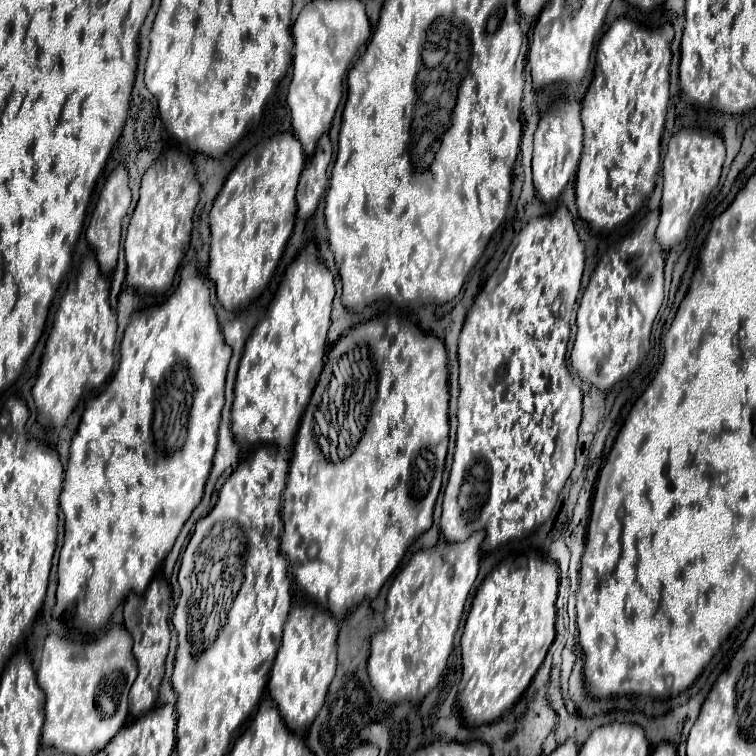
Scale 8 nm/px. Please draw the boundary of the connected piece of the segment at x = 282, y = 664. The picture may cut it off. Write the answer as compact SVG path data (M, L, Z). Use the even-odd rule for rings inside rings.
M296 605L284 625L282 647L272 665L268 689L276 701L280 715L284 715L288 729L306 733L324 705L330 681L336 673L336 637L338 621L312 605Z

